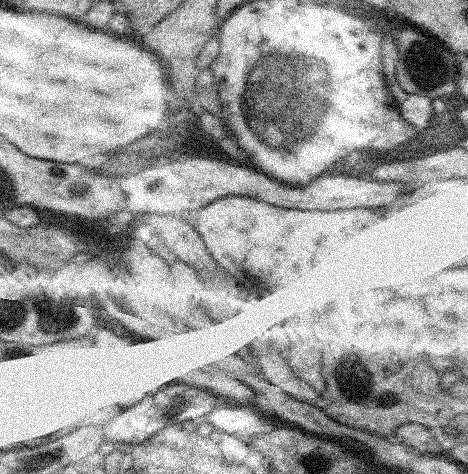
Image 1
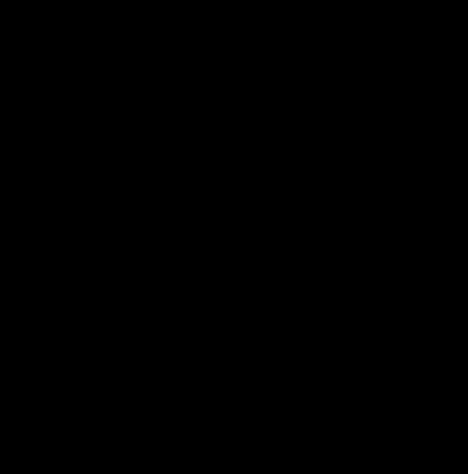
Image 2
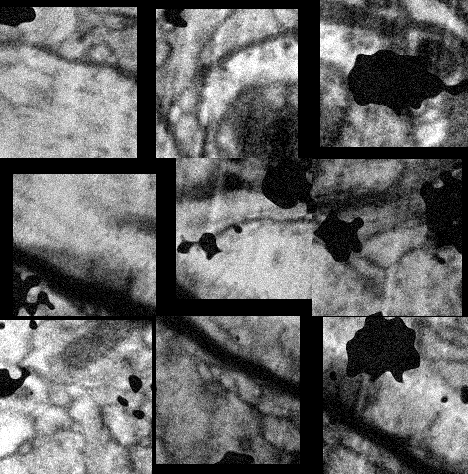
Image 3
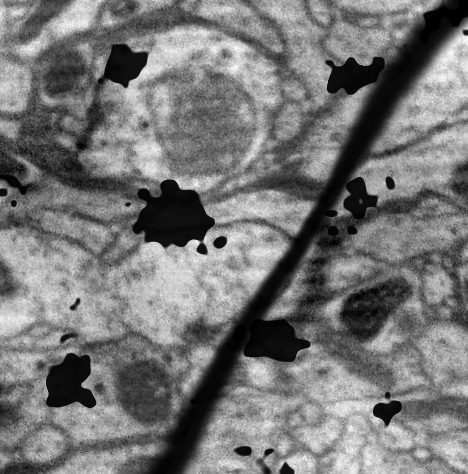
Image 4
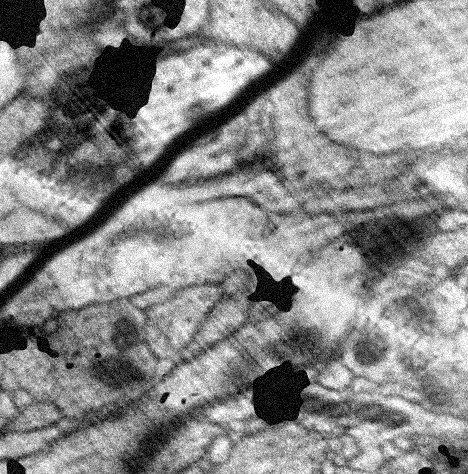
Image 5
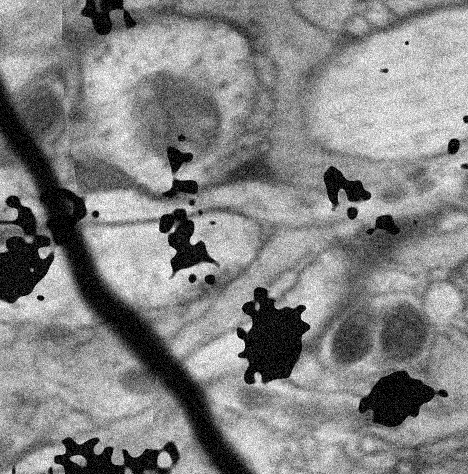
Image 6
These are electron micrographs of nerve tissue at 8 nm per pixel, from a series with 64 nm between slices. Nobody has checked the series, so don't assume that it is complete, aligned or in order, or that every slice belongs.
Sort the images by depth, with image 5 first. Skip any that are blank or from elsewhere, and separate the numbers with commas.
5, 6, 1, 4, 3

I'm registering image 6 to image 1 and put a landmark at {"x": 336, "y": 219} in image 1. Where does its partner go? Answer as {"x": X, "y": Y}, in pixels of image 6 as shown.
{"x": 118, "y": 232}

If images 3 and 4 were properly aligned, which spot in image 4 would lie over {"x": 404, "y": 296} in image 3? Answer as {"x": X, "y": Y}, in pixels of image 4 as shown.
{"x": 78, "y": 287}

